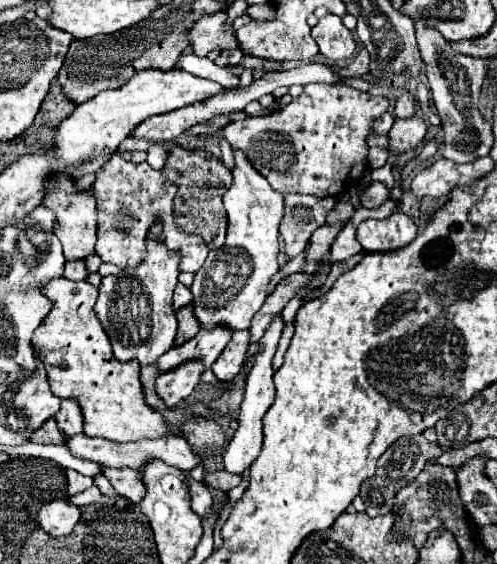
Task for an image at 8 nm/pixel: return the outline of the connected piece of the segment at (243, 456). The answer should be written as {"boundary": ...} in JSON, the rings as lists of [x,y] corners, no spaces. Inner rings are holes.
{"boundary":[[[280,314],[272,320],[270,328],[266,330],[266,334],[262,336],[260,344],[260,352],[256,354],[256,362],[254,362],[254,368],[252,372],[248,374],[246,378],[246,388],[244,388],[244,400],[242,400],[242,406],[240,406],[240,426],[238,430],[234,432],[232,440],[228,442],[226,450],[224,450],[224,466],[228,472],[236,472],[236,474],[242,474],[260,454],[260,448],[262,448],[262,416],[266,414],[266,410],[270,408],[272,400],[274,400],[274,382],[272,382],[272,356],[276,352],[276,346],[278,346],[278,338],[280,338],[280,332],[284,328],[284,322],[280,320]]]}

